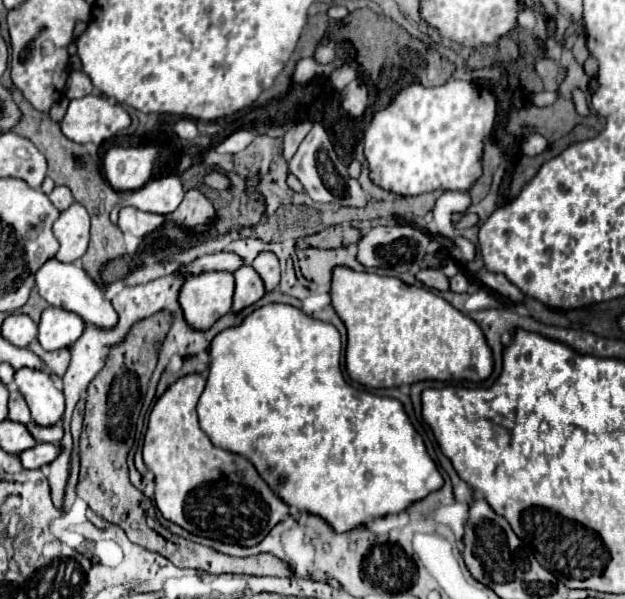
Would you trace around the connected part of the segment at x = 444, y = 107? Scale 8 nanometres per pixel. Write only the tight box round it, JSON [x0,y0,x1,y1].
[365,79,497,195]

